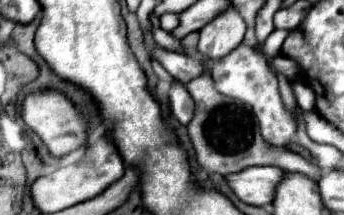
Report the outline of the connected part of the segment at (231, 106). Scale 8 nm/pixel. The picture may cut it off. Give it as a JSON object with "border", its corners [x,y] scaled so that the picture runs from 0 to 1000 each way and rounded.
{"border":[[[599,335],[593,353],[558,372],[541,391],[570,502],[564,502],[564,558],[547,577],[547,623],[570,698],[576,763],[605,819],[610,800],[634,809],[663,809],[663,800],[692,800],[721,772],[808,772],[820,791],[843,800],[878,800],[901,819],[895,791],[895,744],[884,744],[872,716],[843,707],[837,688],[814,688],[797,670],[779,670],[762,642],[750,549],[738,540],[733,502],[721,484],[703,484],[698,465],[686,474],[680,456],[645,447]]]}

